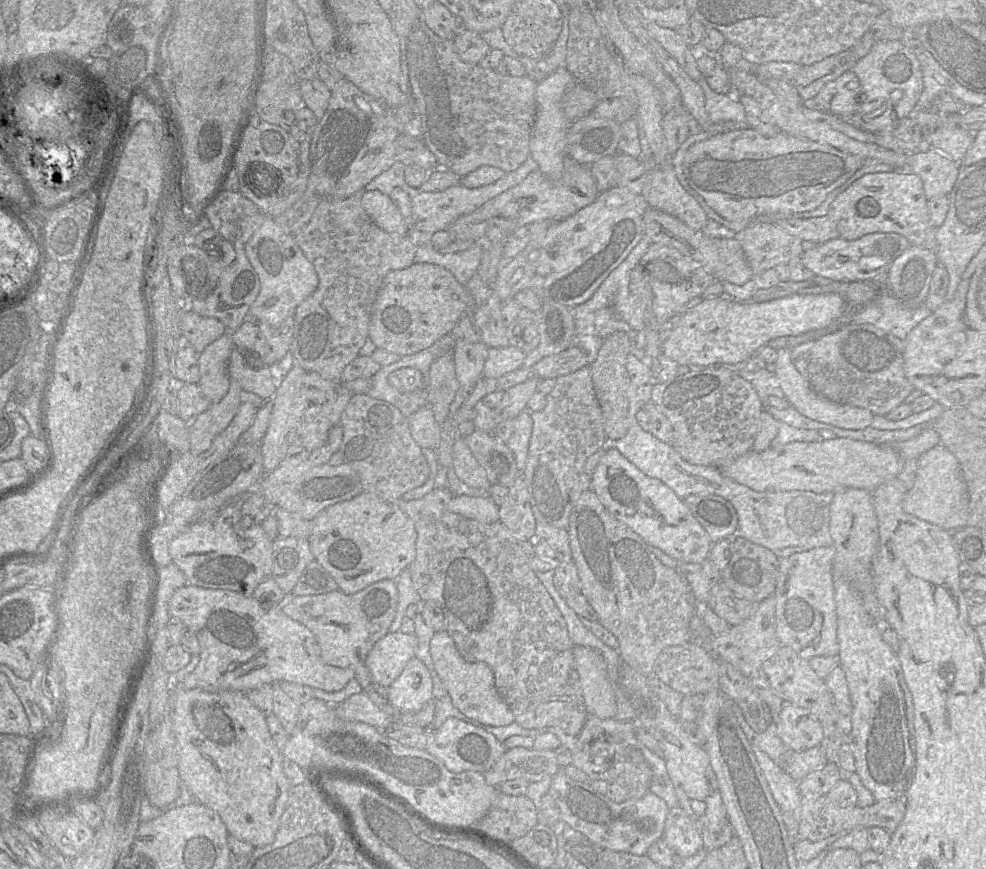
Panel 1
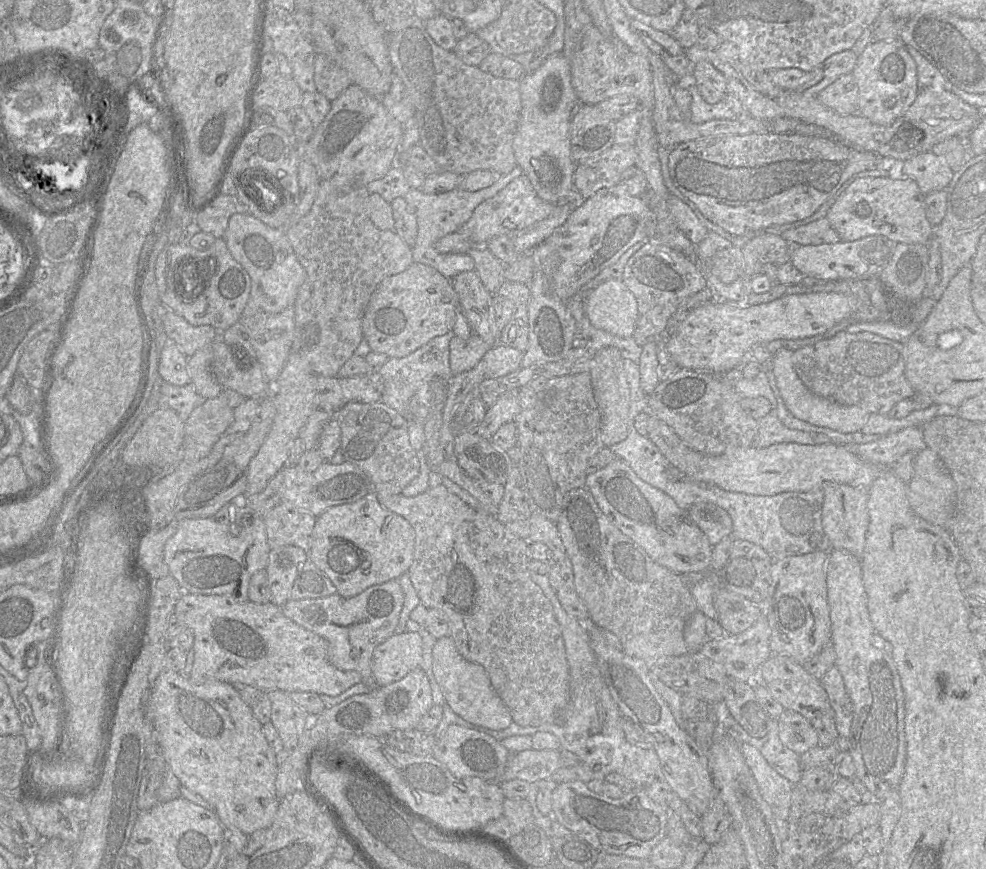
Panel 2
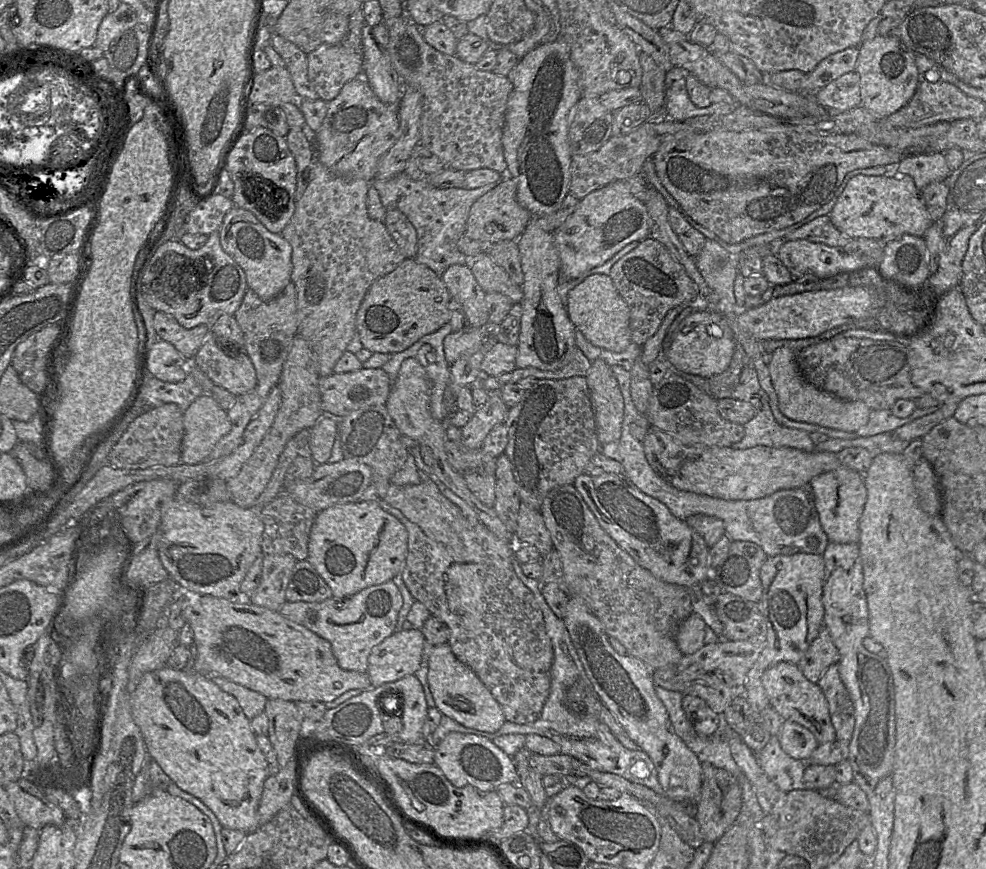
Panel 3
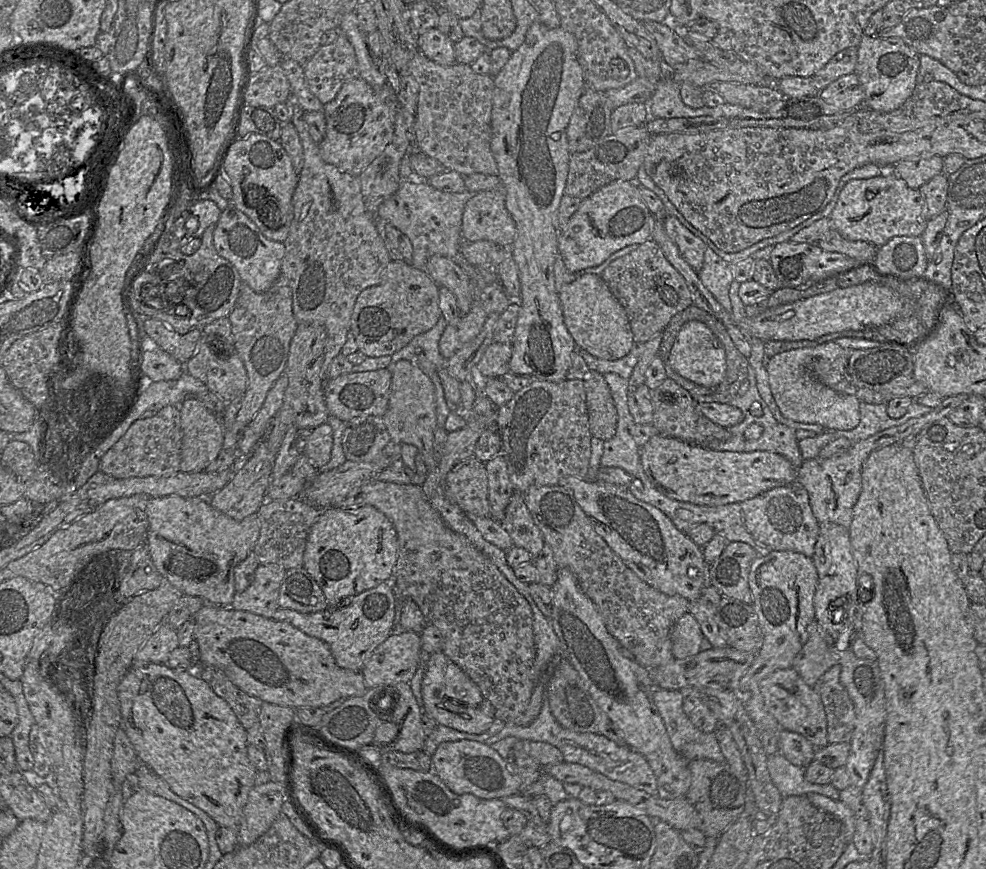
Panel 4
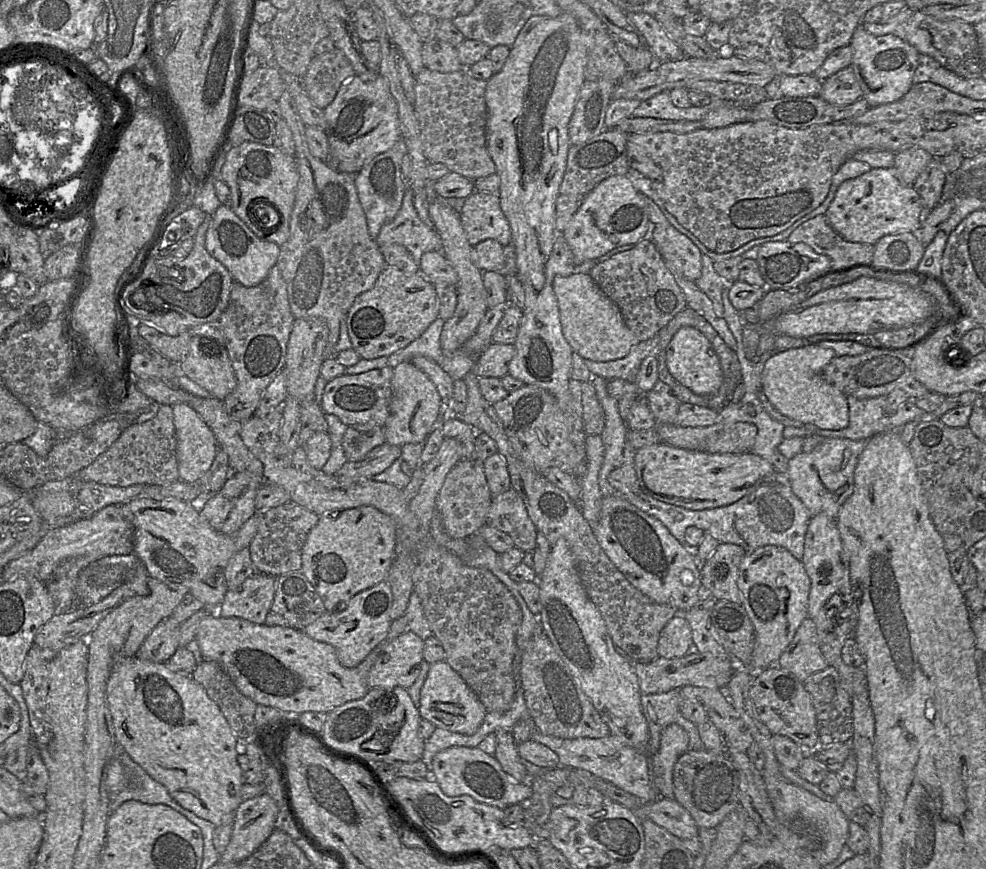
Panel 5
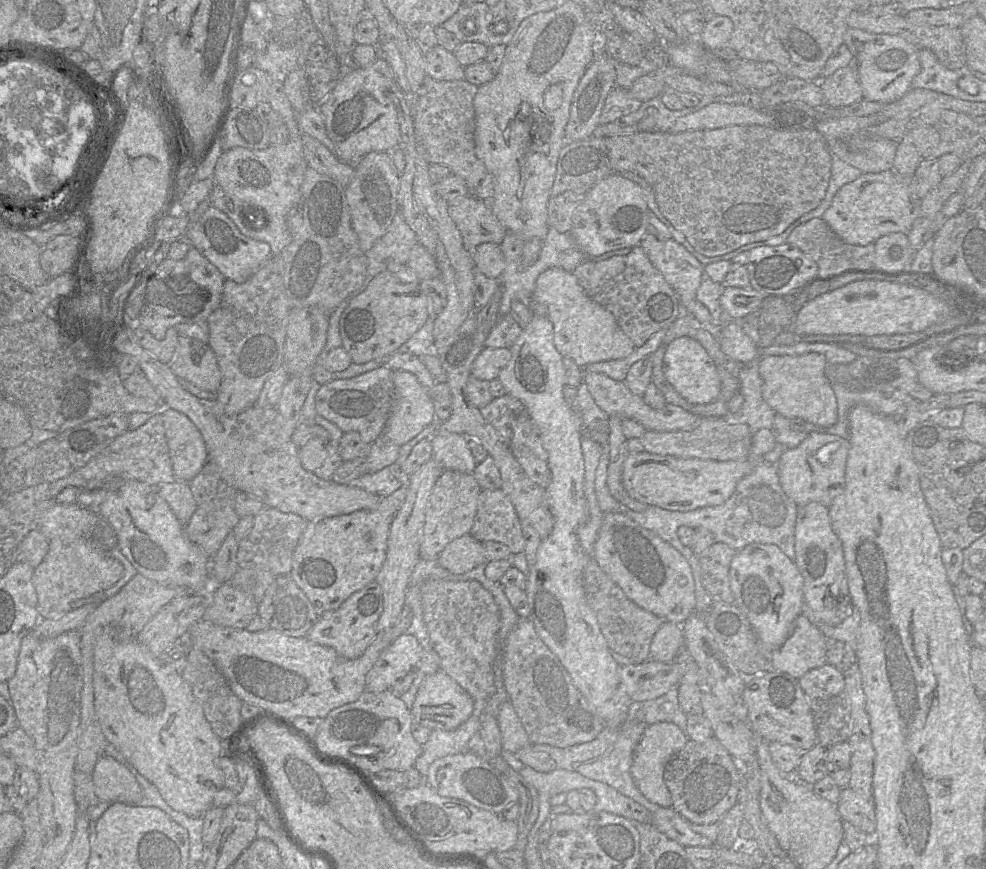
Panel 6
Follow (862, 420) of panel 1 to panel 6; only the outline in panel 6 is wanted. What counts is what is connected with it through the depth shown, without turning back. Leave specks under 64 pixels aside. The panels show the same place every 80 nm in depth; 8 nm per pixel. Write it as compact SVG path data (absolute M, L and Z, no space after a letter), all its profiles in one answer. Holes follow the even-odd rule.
M819 353L800 356L765 356L759 361L759 374L762 380L762 396L768 406L788 419L801 419L820 427L830 427L838 420L838 406L832 384L826 376L827 360Z

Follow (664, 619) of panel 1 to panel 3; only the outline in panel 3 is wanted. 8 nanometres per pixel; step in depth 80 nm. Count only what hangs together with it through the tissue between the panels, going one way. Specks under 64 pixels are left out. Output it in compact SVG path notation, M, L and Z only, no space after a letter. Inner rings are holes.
M573 485L551 490L539 509L551 539L560 555L563 586L570 596L582 598L603 624L607 634L619 640L628 654L642 660L651 670L677 663L683 654L676 643L676 632L684 619L693 613L689 588L666 583L638 565L600 526L581 494Z

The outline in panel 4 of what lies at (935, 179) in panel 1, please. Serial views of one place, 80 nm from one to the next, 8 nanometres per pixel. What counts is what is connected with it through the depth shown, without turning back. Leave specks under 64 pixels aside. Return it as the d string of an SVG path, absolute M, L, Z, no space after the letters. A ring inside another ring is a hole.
M938 155L902 160L892 168L892 171L912 189L919 189L934 176L944 173L943 158Z

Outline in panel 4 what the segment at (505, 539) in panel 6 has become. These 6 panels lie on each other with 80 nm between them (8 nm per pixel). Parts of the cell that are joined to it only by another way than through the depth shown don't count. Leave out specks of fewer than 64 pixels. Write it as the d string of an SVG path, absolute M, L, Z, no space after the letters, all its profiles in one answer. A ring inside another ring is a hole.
M515 492L506 508L504 518L500 521L501 526L508 532L512 538L515 547L524 548L531 553L533 558L537 557L542 551L545 540L544 537L535 524L523 498L523 494Z

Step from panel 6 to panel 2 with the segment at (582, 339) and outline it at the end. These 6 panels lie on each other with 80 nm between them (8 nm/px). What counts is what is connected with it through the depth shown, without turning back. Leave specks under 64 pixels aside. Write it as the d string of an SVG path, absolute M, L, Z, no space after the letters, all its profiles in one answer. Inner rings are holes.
M609 279L586 292L585 314L592 326L621 338L633 337L638 320L634 294L618 279Z

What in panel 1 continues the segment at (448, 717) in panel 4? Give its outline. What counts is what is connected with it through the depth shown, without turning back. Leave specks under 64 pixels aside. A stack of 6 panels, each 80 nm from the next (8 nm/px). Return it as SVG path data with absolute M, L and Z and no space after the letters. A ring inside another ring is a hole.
M447 631L434 634L430 642L430 655L447 695L462 714L492 727L508 726L515 721L511 709L496 689L491 668L483 662L467 662Z

